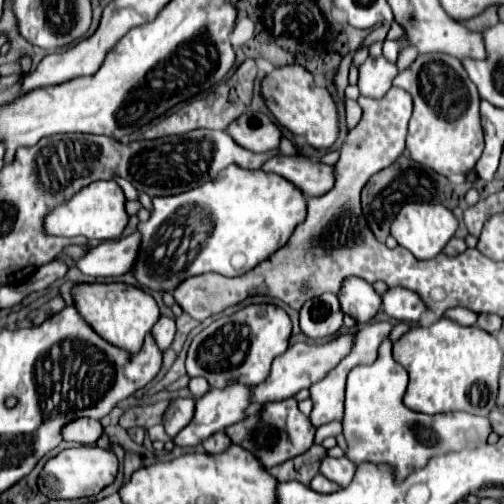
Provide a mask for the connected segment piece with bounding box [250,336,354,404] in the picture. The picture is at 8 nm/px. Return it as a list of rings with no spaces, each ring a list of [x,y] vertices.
[[[340,336],[324,346],[314,346],[314,344],[304,344],[304,342],[290,346],[282,356],[278,356],[272,362],[272,370],[270,370],[268,378],[262,384],[252,388],[250,402],[258,402],[258,404],[278,402],[278,400],[292,398],[302,388],[310,388],[314,382],[322,380],[350,352],[352,342],[354,342],[354,336]]]

